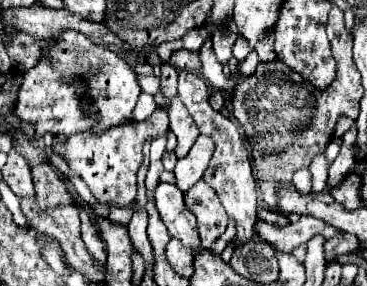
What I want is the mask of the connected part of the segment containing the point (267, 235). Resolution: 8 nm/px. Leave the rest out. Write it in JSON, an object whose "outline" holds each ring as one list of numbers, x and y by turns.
{"outline":[[303,215,297,223,289,223,283,227,271,225,271,223,265,223,259,219,255,225,255,231,257,231,259,241,273,245,281,253,291,253,301,243,307,243,311,239,311,235,321,233,321,235,327,235,327,239,329,239,331,235,339,233,331,225,323,223,321,219,309,217,309,215]]}

